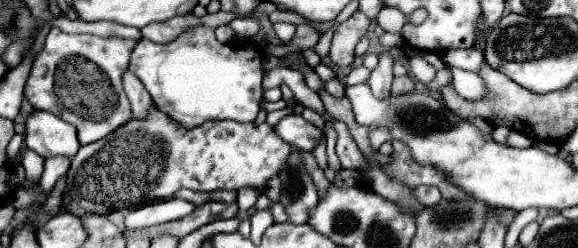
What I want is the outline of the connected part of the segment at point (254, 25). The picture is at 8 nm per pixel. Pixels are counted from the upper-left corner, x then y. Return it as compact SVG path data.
M236 18L230 22L230 26L236 30L236 34L244 38L254 38L258 34L258 20L254 18Z

